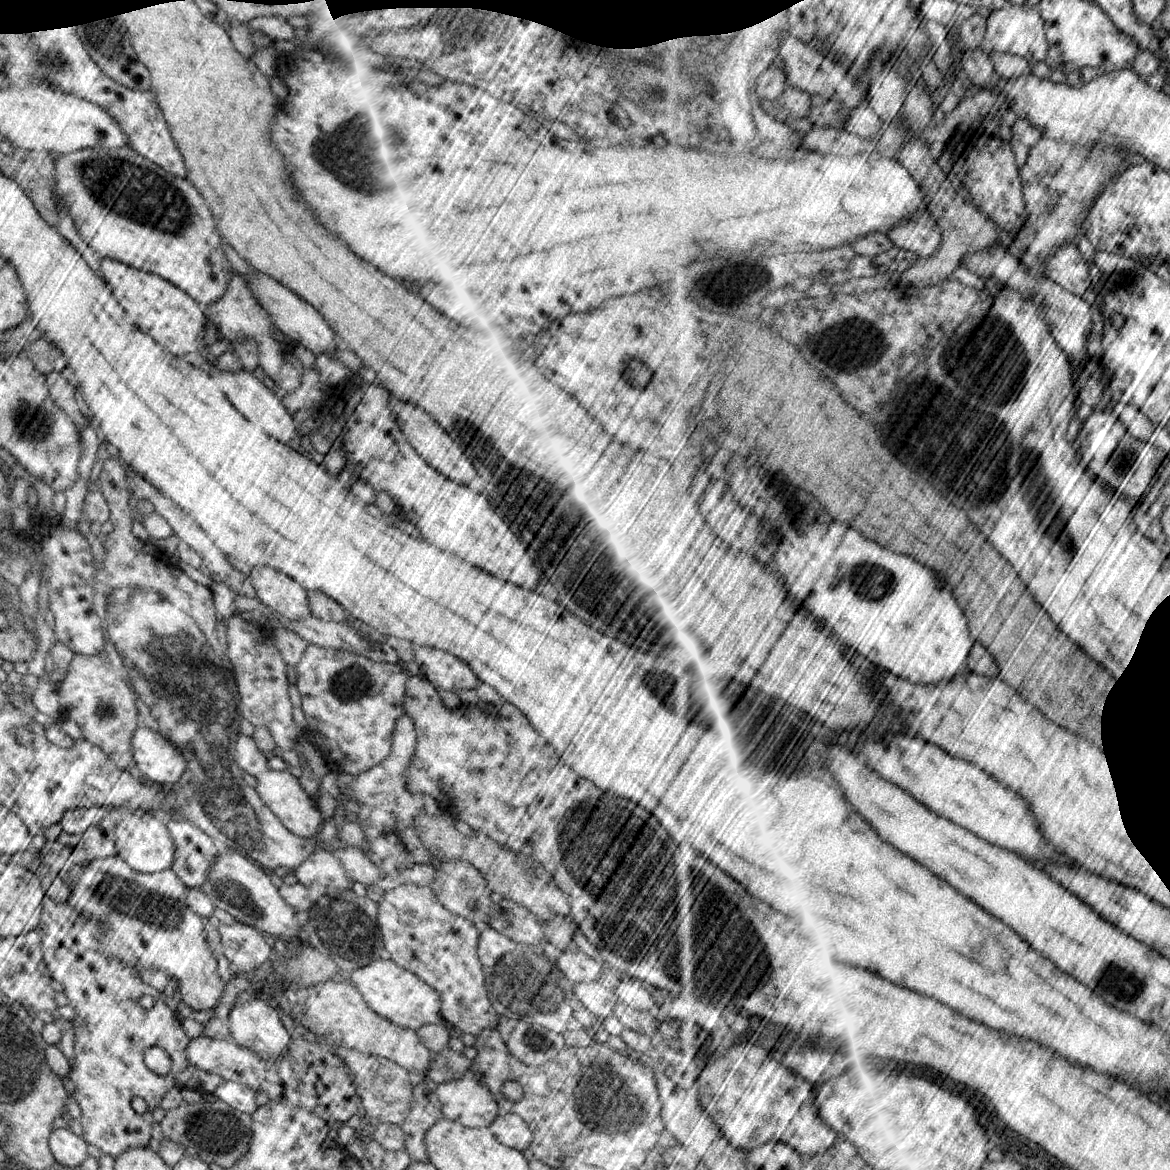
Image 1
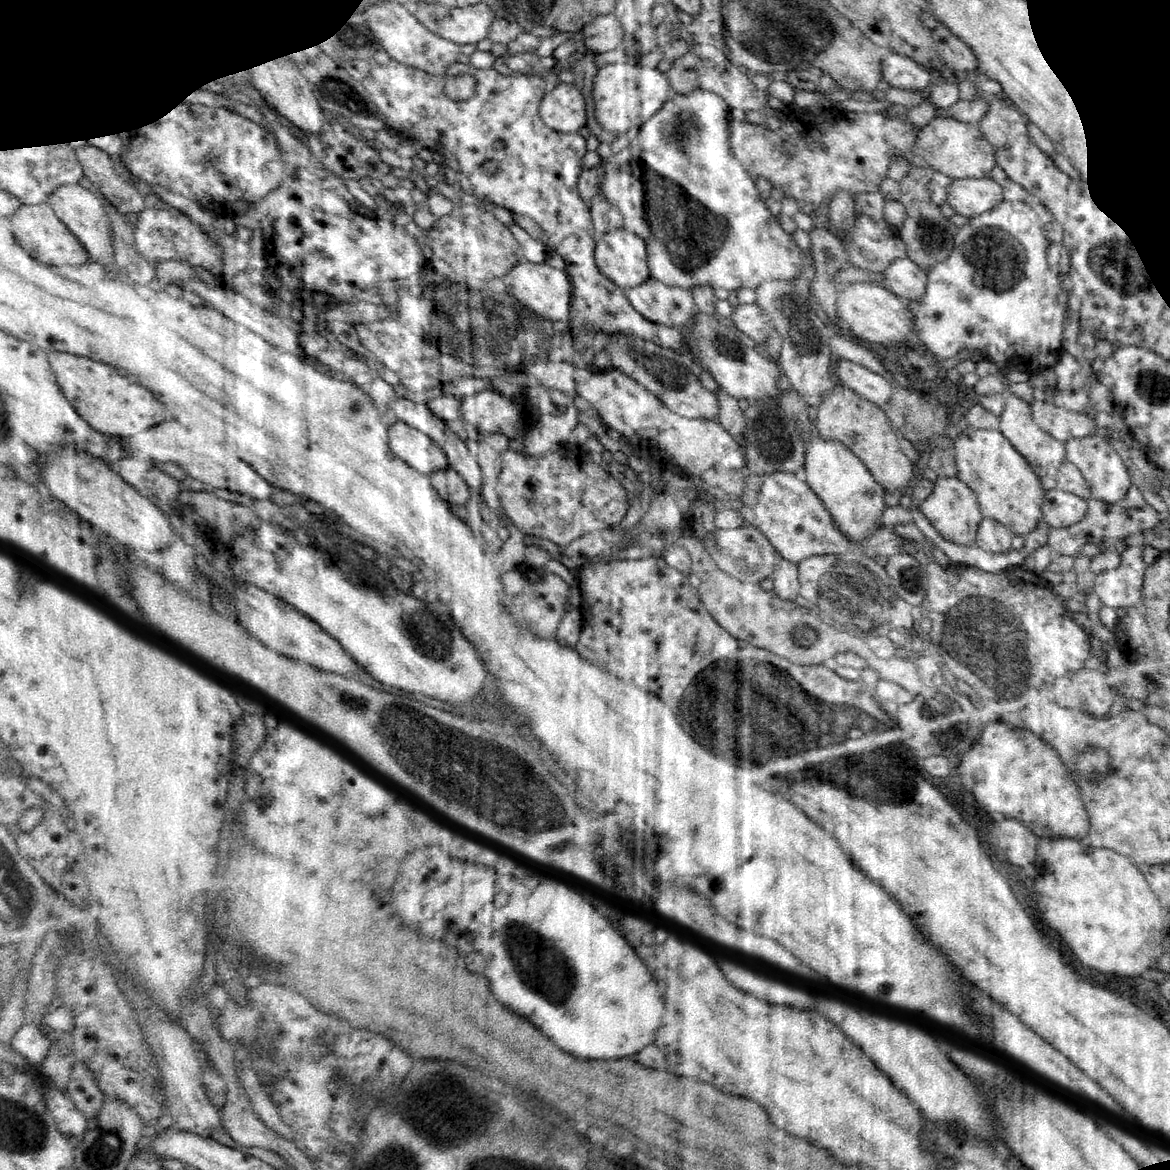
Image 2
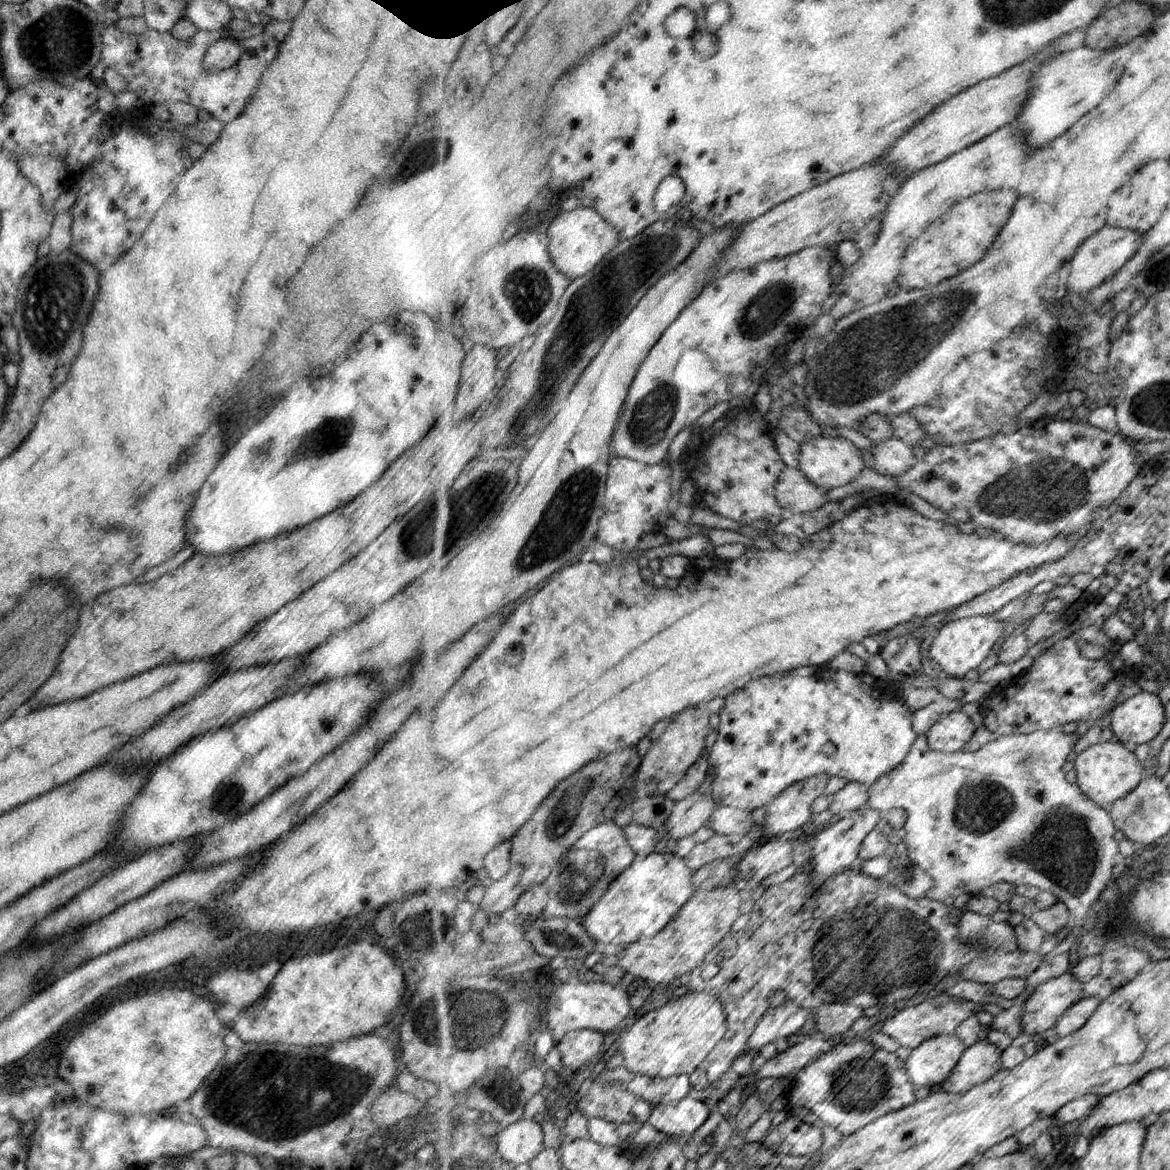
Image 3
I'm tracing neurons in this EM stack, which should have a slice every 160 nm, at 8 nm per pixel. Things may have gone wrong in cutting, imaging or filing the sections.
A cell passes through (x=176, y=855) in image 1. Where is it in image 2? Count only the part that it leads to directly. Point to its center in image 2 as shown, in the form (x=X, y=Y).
(x=661, y=302)

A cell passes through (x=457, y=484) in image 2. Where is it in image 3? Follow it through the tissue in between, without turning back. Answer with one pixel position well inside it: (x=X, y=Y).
(x=799, y=493)

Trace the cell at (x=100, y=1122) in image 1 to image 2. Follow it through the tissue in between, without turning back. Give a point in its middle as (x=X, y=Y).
(x=820, y=150)

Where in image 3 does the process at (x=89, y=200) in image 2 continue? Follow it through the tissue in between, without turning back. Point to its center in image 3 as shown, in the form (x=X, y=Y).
(x=1101, y=258)

